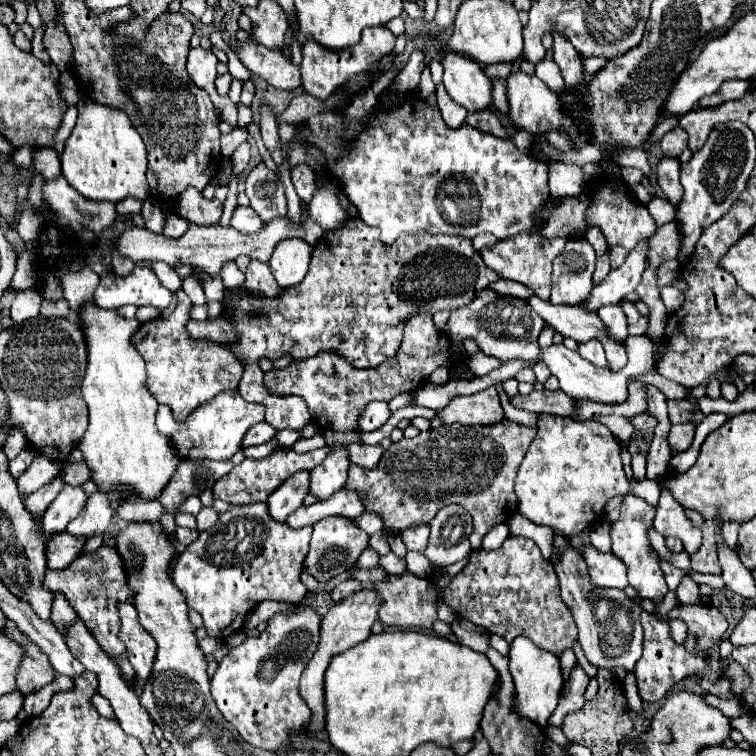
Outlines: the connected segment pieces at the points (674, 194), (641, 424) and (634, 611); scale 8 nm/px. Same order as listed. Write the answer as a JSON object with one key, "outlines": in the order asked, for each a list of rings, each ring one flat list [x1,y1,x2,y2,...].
{"outlines":[[[661,156,661,162,655,168,657,184,671,204,677,204,677,200,681,200,681,192,683,192,681,182,679,182,679,168,681,168,681,162,671,156]],[[645,412,645,414,637,416,637,420,633,420,633,426,635,426,637,430,651,430,651,428,657,426,657,418]],[[567,548,557,558,555,572,561,584,561,598,565,600,565,604,569,604,573,618,577,622,579,644,587,660,599,668,623,666,631,672,643,654,643,628,639,616,643,610,651,612,651,606,645,600,629,600,623,590,593,586,583,556,573,548]]]}

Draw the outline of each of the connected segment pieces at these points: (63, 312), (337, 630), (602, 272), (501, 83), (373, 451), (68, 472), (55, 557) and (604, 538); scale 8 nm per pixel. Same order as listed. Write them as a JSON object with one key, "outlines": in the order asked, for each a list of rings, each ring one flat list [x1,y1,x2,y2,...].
{"outlines":[[[43,298,43,304,41,304,41,316,61,316,65,318,69,312,69,304,65,298,61,300,49,300,49,298]],[[363,586,361,590,353,592,351,596,343,598,339,604,331,606,329,612,323,616,323,624,321,624,321,642,317,652,313,654,311,662,307,664,303,676,301,676,301,696,305,696,305,702,309,704,309,708,313,708,313,728,309,728,309,736,315,736,315,732,323,730,325,726,325,702,323,702,323,676,325,670,331,662,331,658,339,652,345,652,357,644,361,644,363,640,367,640,371,636,371,626,375,624,375,620,379,618,379,606,381,606,381,596,373,590,373,586]],[[607,250,601,258,597,258,595,272,593,272,593,282,599,284,601,280,605,280,605,276,609,274,609,270,611,270,611,266,609,266,609,250]],[[493,80,493,104,495,104,495,108,503,116,509,116,509,102,507,102,505,80]],[[353,442,347,446,349,448,349,456,353,464,359,464,361,468,375,468,383,456,383,448,381,446,367,446,361,442]],[[67,464,63,468,63,476,65,476,65,484,83,486,89,480,89,468,85,468,85,464]],[[69,532,53,534,45,544,47,568,63,570,75,560,75,556,83,552,83,546,85,546,85,536,71,536]],[[603,520,601,524,593,524,591,528,591,542,599,552,611,552,611,524]]]}

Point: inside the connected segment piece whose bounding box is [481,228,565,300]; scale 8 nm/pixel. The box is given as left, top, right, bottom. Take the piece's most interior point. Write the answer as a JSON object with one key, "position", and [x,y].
{"position":[527,258]}

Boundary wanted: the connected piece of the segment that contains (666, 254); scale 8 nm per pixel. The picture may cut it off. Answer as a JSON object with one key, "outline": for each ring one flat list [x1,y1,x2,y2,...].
{"outline":[[665,224,659,226,657,232,647,240,647,266,659,266,665,260,677,258,677,226]]}

